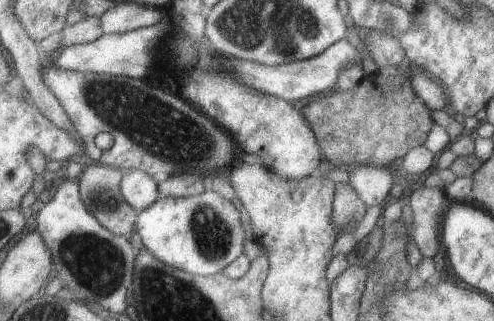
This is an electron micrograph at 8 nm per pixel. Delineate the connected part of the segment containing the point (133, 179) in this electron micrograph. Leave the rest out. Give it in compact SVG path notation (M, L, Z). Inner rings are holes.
M128 170L125 174L122 185L125 197L140 213L163 197L160 184L150 173L143 170Z

